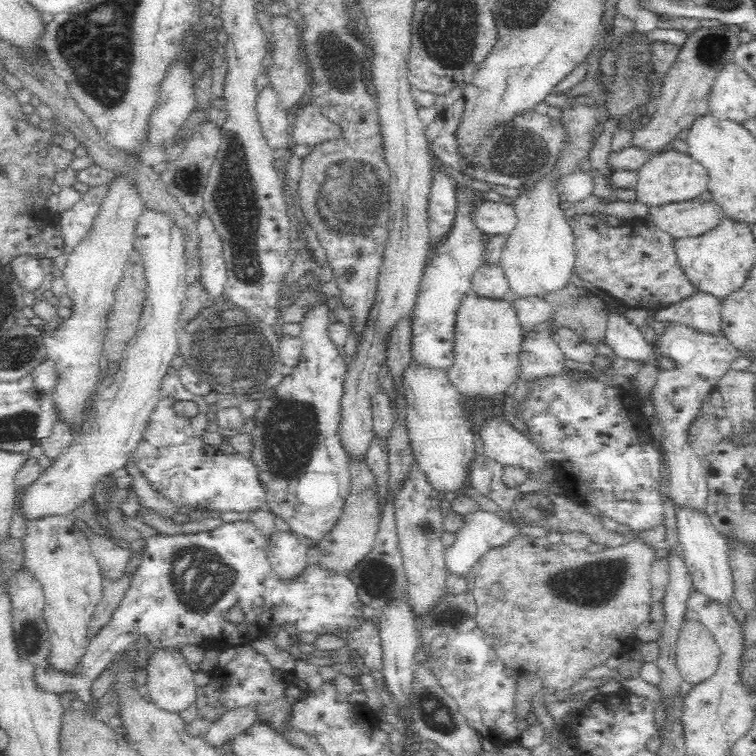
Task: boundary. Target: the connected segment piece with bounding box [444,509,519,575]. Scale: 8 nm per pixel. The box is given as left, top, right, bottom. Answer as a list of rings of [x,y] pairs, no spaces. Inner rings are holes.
[[[474,509],[472,512],[461,516],[460,528],[453,533],[455,541],[452,546],[445,548],[446,569],[456,574],[466,575],[473,564],[491,548],[504,544],[507,540],[516,536],[518,529],[509,523],[502,521],[496,512],[485,511],[484,509]]]

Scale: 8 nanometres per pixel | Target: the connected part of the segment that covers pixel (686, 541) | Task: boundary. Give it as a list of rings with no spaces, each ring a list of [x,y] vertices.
[[[677,507],[677,528],[678,540],[684,547],[684,557],[686,557],[686,565],[693,578],[693,590],[705,596],[708,601],[720,605],[724,609],[730,610],[730,604],[736,602],[736,583],[734,583],[734,571],[730,565],[729,545],[725,536],[718,532],[710,522],[709,517],[705,514],[702,516],[699,512],[684,512]]]

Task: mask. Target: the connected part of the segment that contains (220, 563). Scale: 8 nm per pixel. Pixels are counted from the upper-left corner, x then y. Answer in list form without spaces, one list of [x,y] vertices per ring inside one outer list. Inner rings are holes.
[[[251,520],[224,523],[212,531],[152,535],[146,541],[140,565],[130,580],[124,599],[102,632],[86,646],[84,656],[69,669],[54,667],[50,662],[35,665],[31,676],[34,688],[61,697],[75,695],[78,703],[90,704],[94,683],[108,668],[109,658],[120,649],[131,648],[141,634],[150,640],[151,646],[174,645],[180,648],[182,644],[195,644],[203,649],[227,649],[267,636],[276,625],[282,625],[290,635],[302,632],[321,634],[332,627],[352,625],[354,629],[363,620],[363,604],[356,584],[347,575],[328,572],[317,563],[310,564],[296,582],[280,582],[268,562],[267,544]],[[236,610],[242,612],[240,619],[235,618],[239,613],[232,614]]]

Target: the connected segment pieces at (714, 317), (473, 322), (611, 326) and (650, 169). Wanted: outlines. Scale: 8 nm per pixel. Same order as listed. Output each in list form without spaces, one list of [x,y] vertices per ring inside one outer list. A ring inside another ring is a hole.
[[[697,289],[689,297],[658,308],[657,321],[691,325],[704,332],[721,331],[721,300]]]
[[[474,290],[463,292],[454,320],[453,364],[448,369],[448,375],[453,384],[459,387],[461,394],[466,397],[488,396],[495,400],[509,393],[516,386],[520,376],[519,354],[524,332],[524,327],[521,325],[512,301],[510,302],[503,297],[480,295]]]
[[[614,309],[608,314],[606,341],[617,358],[634,358],[654,362],[654,359],[660,357],[655,345],[645,340],[642,329]]]
[[[669,147],[652,155],[637,171],[636,194],[638,201],[646,205],[666,204],[668,201],[681,201],[696,198],[708,191],[708,170],[700,161],[688,153]]]

